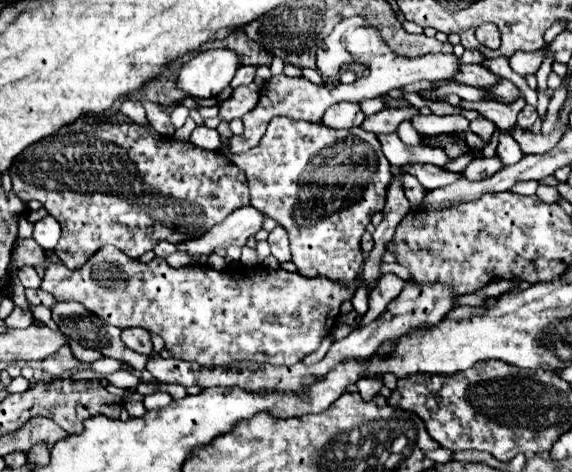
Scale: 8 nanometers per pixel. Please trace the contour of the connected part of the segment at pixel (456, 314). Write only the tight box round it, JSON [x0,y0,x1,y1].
[445,306,485,320]

